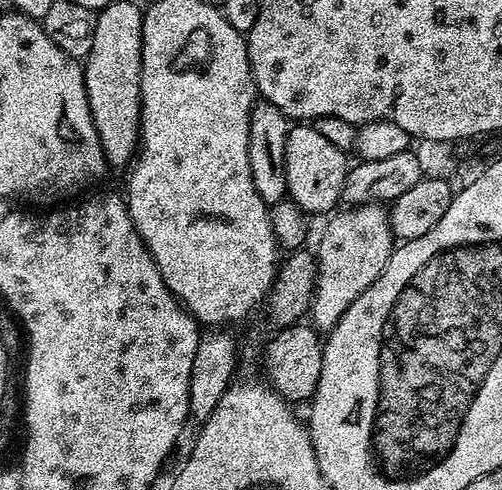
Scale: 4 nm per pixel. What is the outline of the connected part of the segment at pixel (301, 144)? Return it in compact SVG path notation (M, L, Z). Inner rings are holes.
M306 122L295 123L290 129L286 143L289 199L295 200L307 214L333 213L342 200L342 187L348 171L346 160L348 160L347 153L332 146L332 142L328 142L328 138L320 134L320 130L316 130Z

